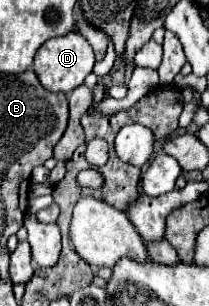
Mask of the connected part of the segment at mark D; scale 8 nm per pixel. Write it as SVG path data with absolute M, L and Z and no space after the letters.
M71 30L65 36L49 38L45 44L41 44L41 48L35 54L33 70L45 88L49 88L51 92L65 92L67 94L73 88L83 84L85 76L93 70L93 64L95 64L93 48L89 48L89 42L79 32Z

